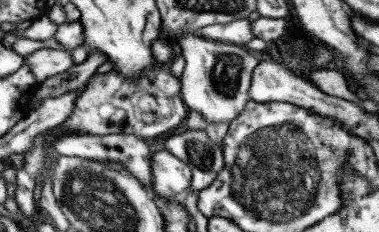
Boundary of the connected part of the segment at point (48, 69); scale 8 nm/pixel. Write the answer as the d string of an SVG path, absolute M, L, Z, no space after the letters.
M40 48L23 56L23 63L29 65L38 83L47 77L66 71L71 66L71 62L73 59L70 51L51 48Z

